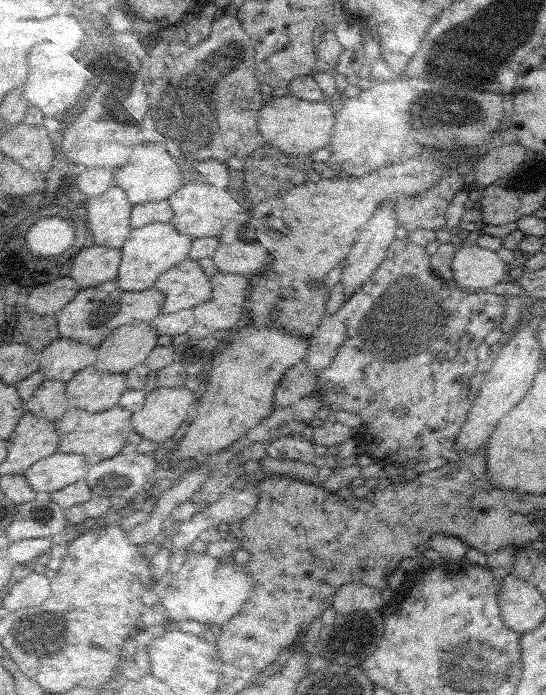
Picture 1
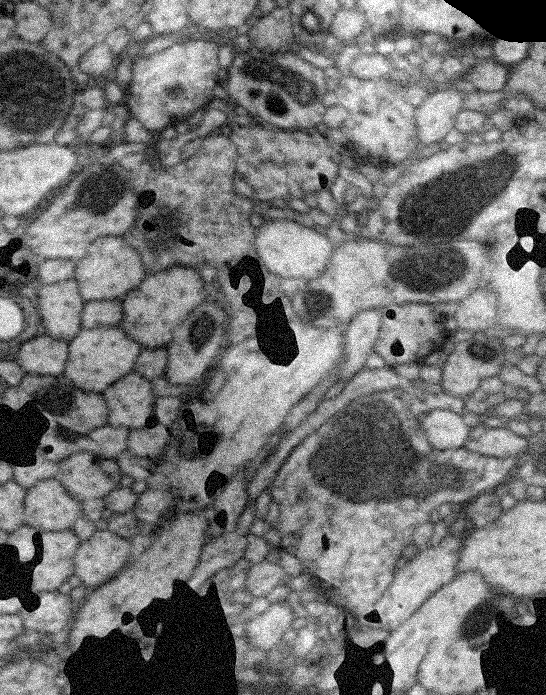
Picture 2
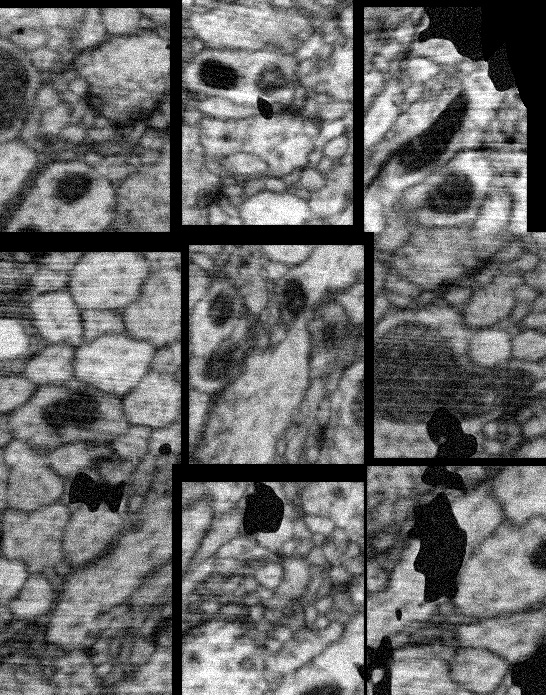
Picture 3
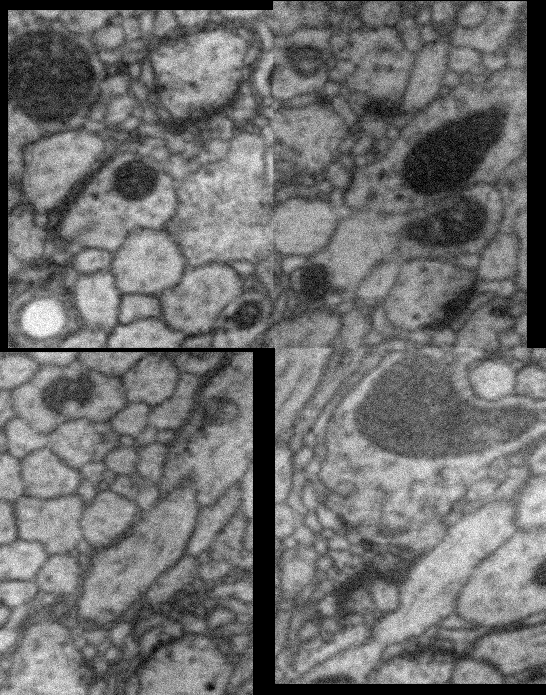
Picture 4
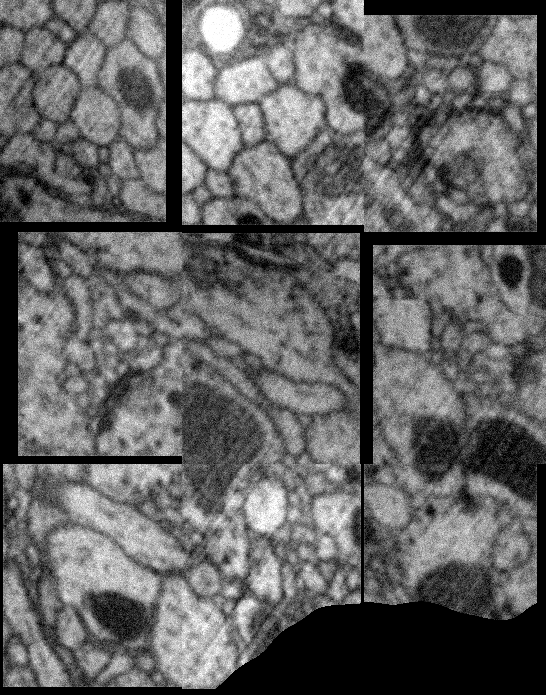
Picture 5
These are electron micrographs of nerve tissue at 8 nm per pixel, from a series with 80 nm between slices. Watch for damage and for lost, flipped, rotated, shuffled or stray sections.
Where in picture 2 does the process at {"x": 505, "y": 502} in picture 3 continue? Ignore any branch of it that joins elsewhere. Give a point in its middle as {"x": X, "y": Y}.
{"x": 526, "y": 550}

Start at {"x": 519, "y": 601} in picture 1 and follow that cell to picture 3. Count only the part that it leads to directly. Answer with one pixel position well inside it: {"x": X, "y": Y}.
{"x": 480, "y": 671}

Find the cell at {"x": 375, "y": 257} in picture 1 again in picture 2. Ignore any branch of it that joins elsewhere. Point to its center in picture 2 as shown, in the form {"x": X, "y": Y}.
{"x": 361, "y": 334}

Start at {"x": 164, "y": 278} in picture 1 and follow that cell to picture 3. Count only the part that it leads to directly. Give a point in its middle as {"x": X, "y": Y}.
{"x": 156, "y": 403}

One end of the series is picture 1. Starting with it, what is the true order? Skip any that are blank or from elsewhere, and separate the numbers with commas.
1, 5, 2, 4, 3

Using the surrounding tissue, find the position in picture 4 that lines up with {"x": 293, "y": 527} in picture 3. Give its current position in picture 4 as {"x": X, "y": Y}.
{"x": 298, "y": 523}

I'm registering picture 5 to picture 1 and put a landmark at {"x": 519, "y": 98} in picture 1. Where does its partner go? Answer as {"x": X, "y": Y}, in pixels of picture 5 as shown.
{"x": 461, "y": 504}

